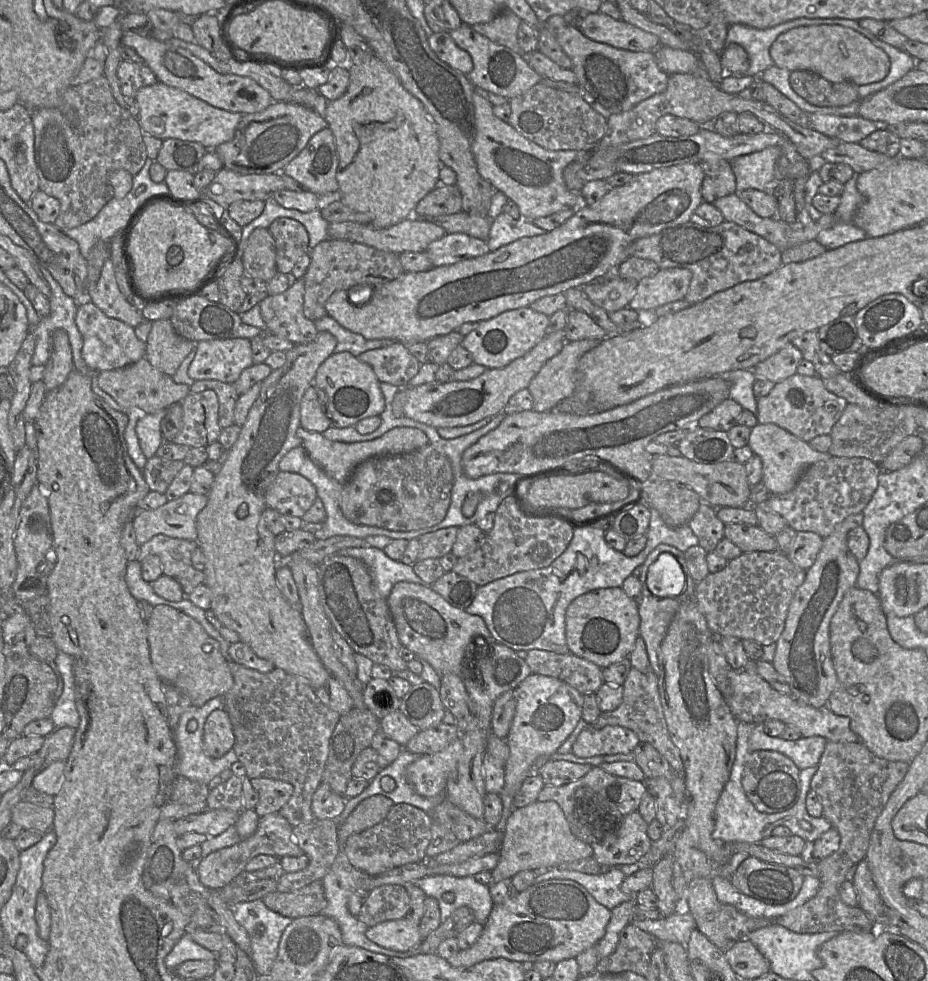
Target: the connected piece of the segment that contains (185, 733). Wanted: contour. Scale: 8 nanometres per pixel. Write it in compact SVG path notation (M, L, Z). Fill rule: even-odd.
M214 697L200 707L190 706L180 716L178 724L173 731L173 740L176 745L176 776L185 777L191 781L208 785L209 782L218 774L226 769L230 769L231 765L236 762L237 756L234 749L228 751L220 758L211 758L206 754L203 748L203 731L204 724L209 714L216 709L224 709L224 700L222 697ZM190 720L197 721L197 728L193 732L187 730Z

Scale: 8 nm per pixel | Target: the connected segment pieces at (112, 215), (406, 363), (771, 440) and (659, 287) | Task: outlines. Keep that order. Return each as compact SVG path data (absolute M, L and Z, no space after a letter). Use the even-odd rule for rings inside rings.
M147 158L145 160L142 169L133 176L131 190L127 193L125 197L123 197L122 199L112 198L90 221L75 228L62 231L65 233L65 235L72 238L78 243L80 252L86 260L89 256L91 249L98 241L110 242L110 240L118 234L118 231L125 227L125 225L128 223L128 221L131 219L132 215L136 211L137 207L142 202L155 195L172 194L165 182L155 183L151 180L149 175L149 169L152 163L153 161L150 158ZM140 185L144 185L145 190L136 196L136 190Z
M397 341L387 347L365 351L358 359L371 366L380 382L399 388L408 386L421 366L408 351L407 344Z
M772 423L761 424L751 428L748 446L762 460L763 479L770 494L785 494L797 484L804 471L812 464L829 459L828 452L819 452L810 444L787 430Z
M660 268L651 276L640 280L629 307L635 311L655 310L666 303L684 299L692 272L686 268Z

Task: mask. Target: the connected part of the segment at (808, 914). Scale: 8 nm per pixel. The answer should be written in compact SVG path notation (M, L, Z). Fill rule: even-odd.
M860 741L826 743L810 787L821 801L823 817L839 832L840 845L834 853L817 862L820 871L817 894L805 904L776 918L776 924L796 933L874 931L874 922L860 907L846 905L839 891L848 870L865 859L875 821L908 768L909 763L876 756Z

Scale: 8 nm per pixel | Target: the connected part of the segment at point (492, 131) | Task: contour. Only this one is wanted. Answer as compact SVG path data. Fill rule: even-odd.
M475 90L473 93L475 112L475 135L472 152L477 163L479 174L489 181L493 187L514 201L522 214L522 218L533 221L556 212L576 209L581 205L581 194L567 188L564 180L564 169L579 158L582 152L576 150L546 150L538 144L520 135L508 122L501 120L493 113L493 105Z

